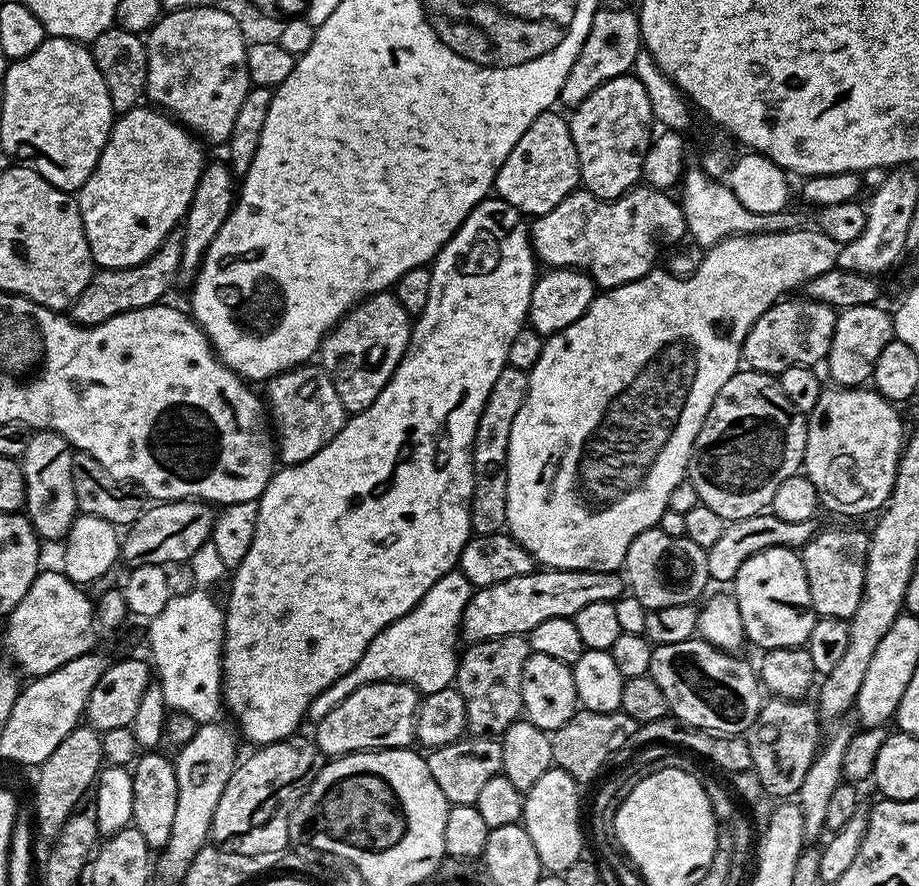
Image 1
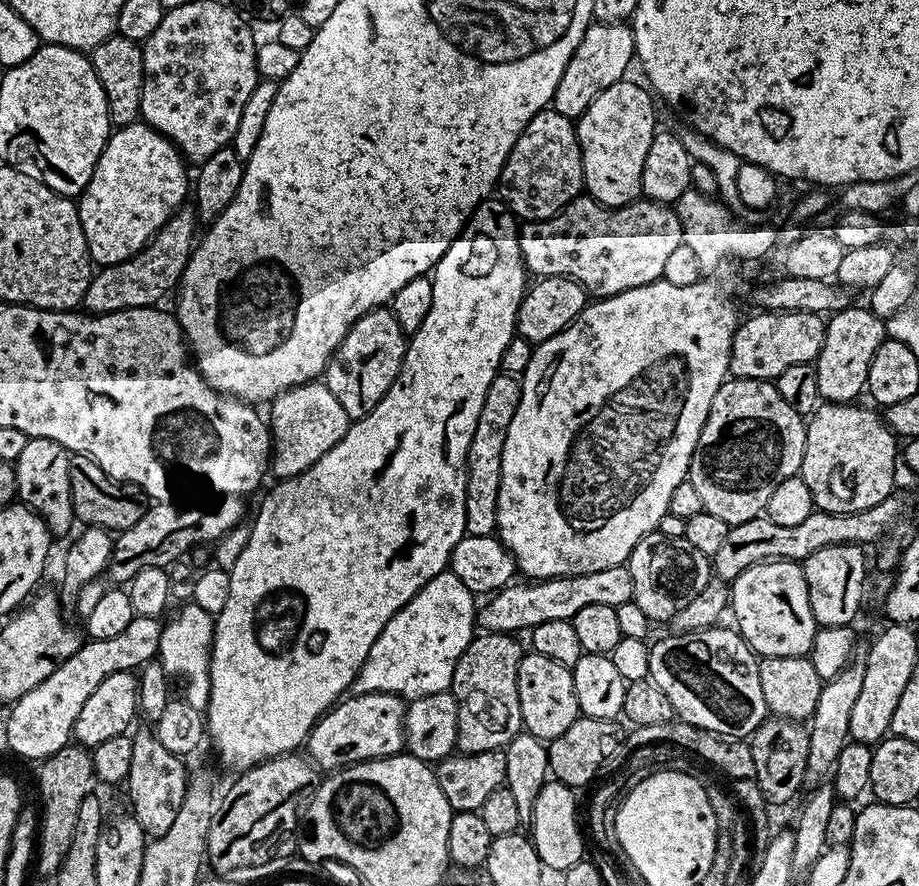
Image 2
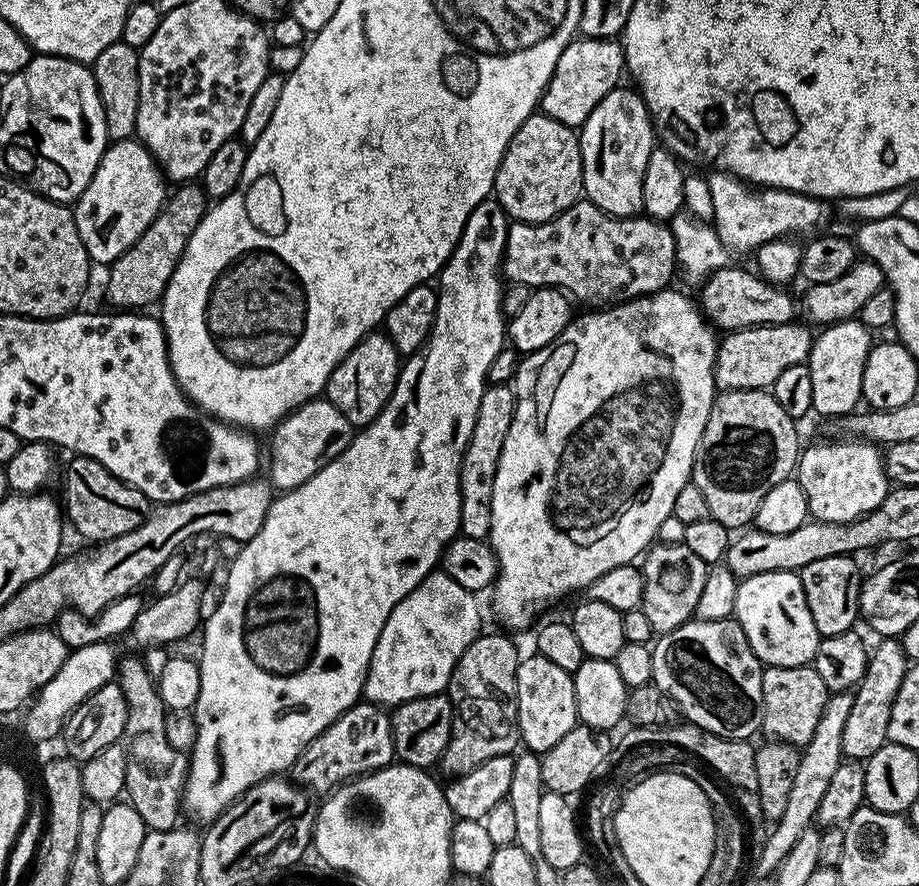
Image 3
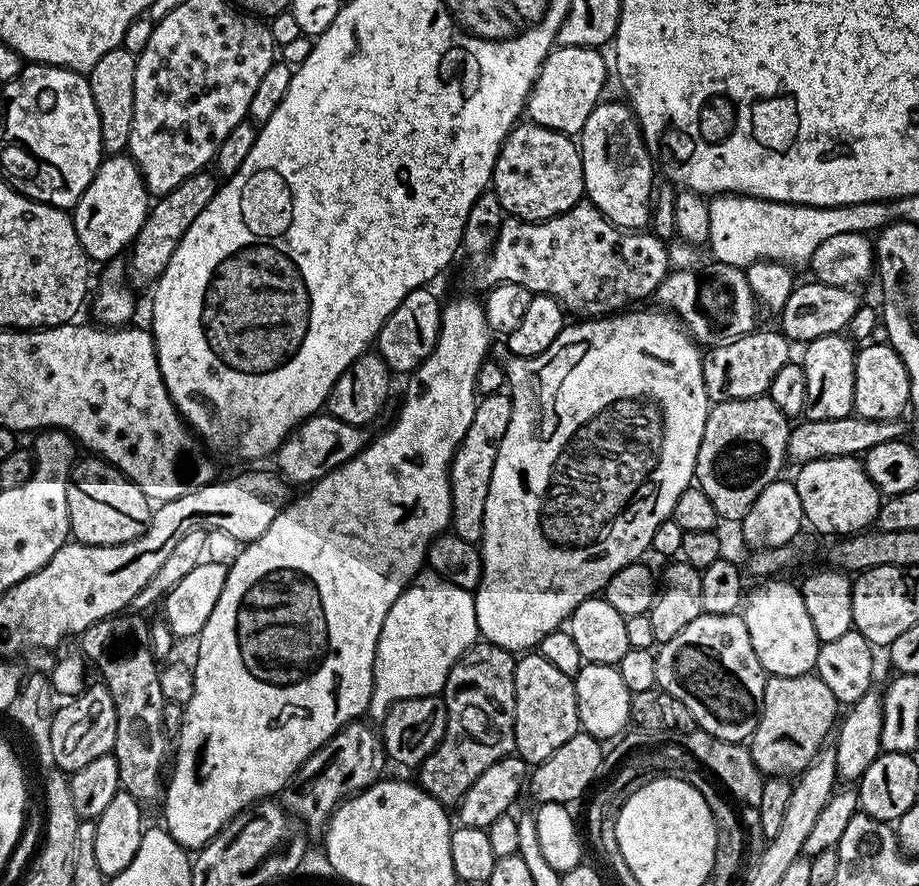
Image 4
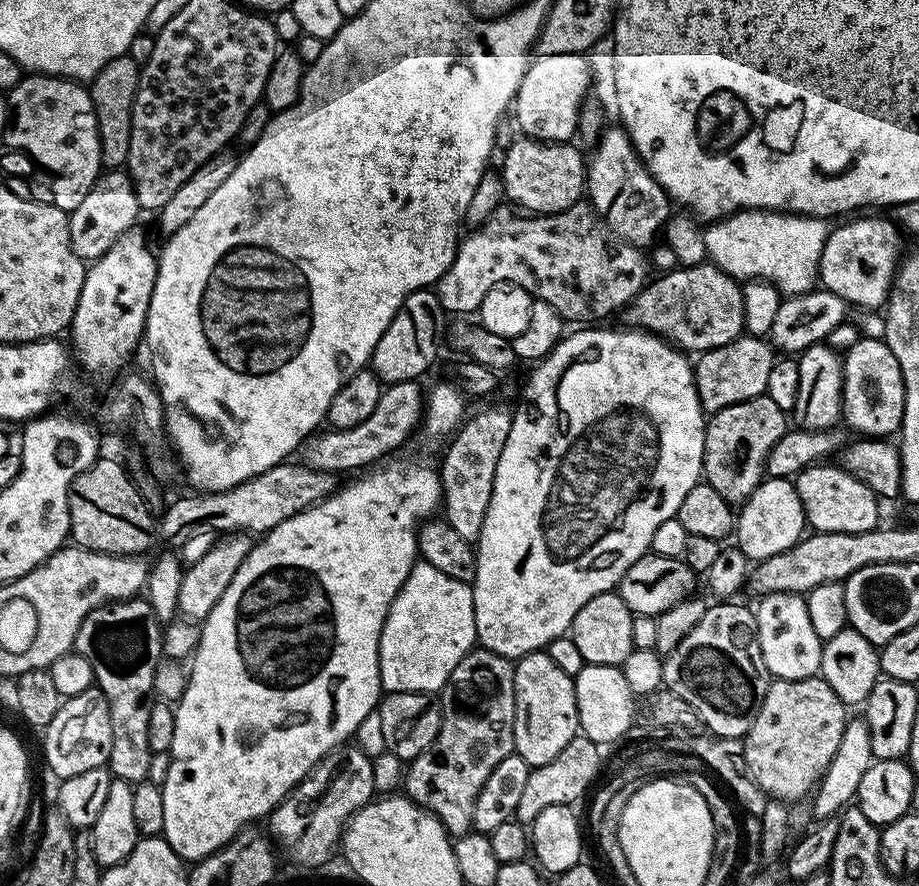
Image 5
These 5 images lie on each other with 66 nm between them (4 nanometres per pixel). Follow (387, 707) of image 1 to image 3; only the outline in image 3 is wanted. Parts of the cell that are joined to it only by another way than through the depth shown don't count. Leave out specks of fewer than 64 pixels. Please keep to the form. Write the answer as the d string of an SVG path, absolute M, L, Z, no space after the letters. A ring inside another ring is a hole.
M361 702L330 722L330 726L326 726L310 746L306 746L295 762L294 778L313 793L327 794L355 777L387 768L393 763L395 754L391 715L379 704Z

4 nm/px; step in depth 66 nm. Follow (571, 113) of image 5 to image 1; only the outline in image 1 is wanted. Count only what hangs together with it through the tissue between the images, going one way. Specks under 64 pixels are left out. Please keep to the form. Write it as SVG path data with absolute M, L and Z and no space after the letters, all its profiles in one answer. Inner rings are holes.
M604 8L596 13L588 30L588 37L581 40L578 54L573 56L570 70L564 73L564 81L558 90L558 100L562 105L581 104L598 86L633 71L636 55L642 50L640 38L640 17L628 8Z

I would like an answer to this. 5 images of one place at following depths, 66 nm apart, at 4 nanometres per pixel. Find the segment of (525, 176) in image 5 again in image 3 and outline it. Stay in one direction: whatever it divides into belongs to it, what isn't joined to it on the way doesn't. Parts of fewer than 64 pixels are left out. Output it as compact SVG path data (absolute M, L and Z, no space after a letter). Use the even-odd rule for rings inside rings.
M534 114L516 128L514 135L508 137L506 150L500 157L498 174L494 177L494 196L513 221L522 224L541 224L553 220L581 199L584 190L584 171L577 129L543 114Z

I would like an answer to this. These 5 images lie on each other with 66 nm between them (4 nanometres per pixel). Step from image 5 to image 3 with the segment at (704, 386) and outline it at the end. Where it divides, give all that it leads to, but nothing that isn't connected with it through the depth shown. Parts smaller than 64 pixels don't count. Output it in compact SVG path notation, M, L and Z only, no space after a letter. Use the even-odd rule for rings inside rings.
M800 323L763 324L757 328L740 328L736 332L727 333L716 349L714 378L717 389L720 392L755 388L768 390L778 374L786 370L786 366L805 363L812 349L814 332L807 323Z

